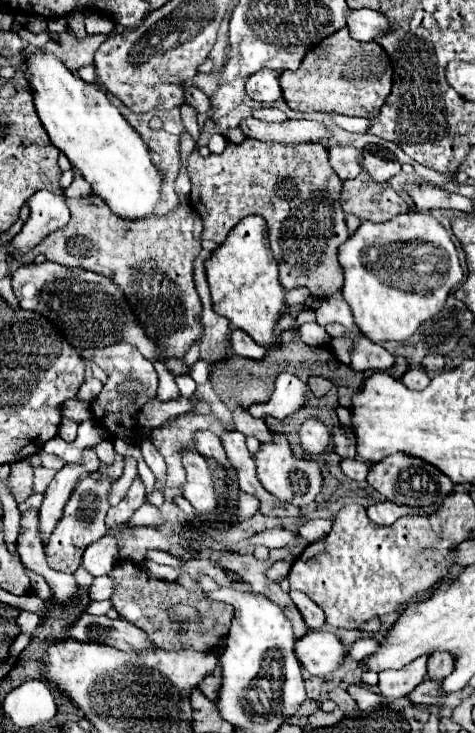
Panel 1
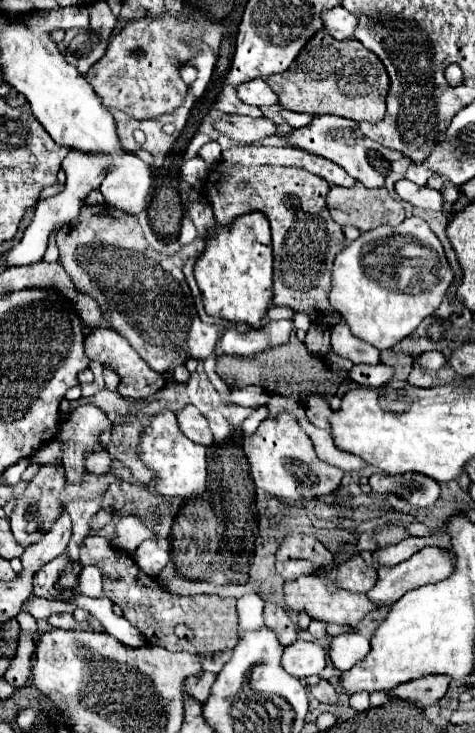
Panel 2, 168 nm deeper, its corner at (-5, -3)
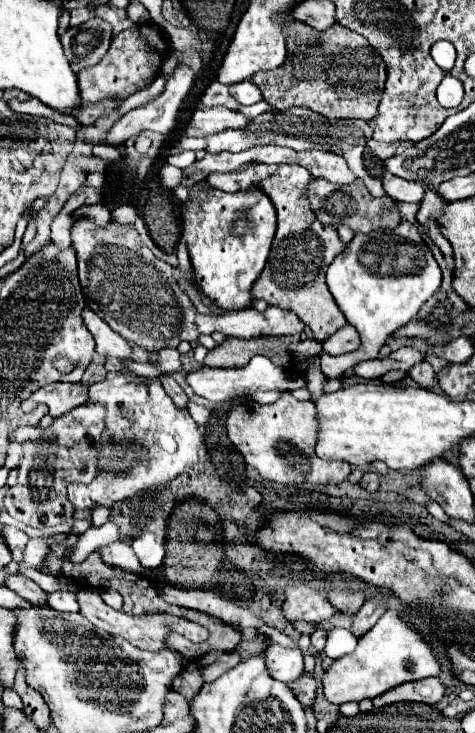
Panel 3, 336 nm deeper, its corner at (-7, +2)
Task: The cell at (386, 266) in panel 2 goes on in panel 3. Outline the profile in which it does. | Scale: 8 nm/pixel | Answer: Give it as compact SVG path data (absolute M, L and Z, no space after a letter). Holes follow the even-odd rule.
M401 222L395 230L377 230L355 234L333 264L327 268L327 286L345 314L347 322L359 332L359 350L331 356L320 354L320 366L327 378L341 378L345 368L353 368L361 360L375 360L385 340L403 324L407 324L441 286L441 270L431 250L421 240L415 224Z

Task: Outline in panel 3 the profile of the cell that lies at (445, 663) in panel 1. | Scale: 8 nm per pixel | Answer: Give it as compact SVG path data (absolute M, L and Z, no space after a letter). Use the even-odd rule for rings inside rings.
M423 678L411 684L401 684L399 688L391 688L391 692L377 696L373 700L373 708L381 708L387 704L395 704L395 702L437 704L443 698L443 692L445 692L445 686L439 682L439 678Z

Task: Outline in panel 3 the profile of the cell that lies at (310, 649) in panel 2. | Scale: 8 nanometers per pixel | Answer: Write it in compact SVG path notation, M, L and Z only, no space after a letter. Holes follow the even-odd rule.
M269 644L263 652L269 676L281 682L293 682L303 674L303 654L299 648L283 648L279 644Z

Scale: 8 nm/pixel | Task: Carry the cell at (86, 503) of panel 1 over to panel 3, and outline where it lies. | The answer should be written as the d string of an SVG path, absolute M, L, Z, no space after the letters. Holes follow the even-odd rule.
M81 589L77 593L77 599L83 616L87 616L87 620L93 626L97 626L97 628L101 628L101 630L105 630L109 634L123 636L125 640L129 640L133 646L137 646L141 650L173 650L173 648L167 646L171 632L177 632L177 634L189 638L191 642L205 642L209 638L207 628L203 628L201 624L171 616L167 612L157 612L157 614L147 614L147 616L129 616L123 610L113 610L101 600L99 591L95 589Z

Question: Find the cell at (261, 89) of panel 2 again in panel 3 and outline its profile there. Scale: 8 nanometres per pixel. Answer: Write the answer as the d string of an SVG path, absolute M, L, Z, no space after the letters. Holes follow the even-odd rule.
M245 80L245 82L239 82L239 84L231 84L229 92L231 92L231 96L235 96L235 100L239 100L239 104L255 104L255 102L263 100L261 90L251 80Z

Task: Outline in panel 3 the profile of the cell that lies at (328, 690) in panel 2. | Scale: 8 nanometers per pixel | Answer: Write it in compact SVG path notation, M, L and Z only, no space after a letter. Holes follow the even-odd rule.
M301 676L299 680L291 682L289 688L295 692L295 696L299 698L299 702L303 704L303 708L307 708L313 700L315 700L315 692L321 687L321 682L318 682L315 678L311 676Z

